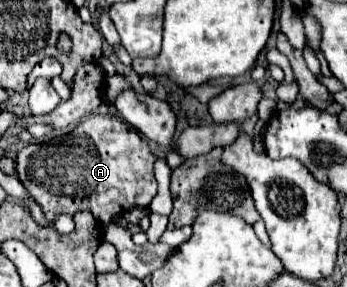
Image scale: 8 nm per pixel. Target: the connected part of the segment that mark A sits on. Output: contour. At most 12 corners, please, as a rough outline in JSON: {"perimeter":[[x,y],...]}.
{"perimeter":[[112,114],[26,146],[16,174],[50,226],[110,224],[158,186],[148,142]]}

